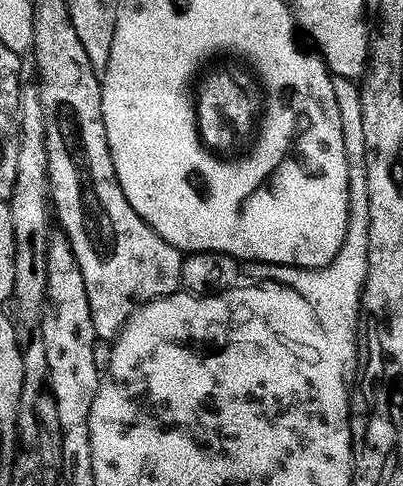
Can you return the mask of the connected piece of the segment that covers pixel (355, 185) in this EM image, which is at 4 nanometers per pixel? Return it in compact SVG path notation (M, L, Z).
M334 77L336 103L340 106L340 123L344 123L344 151L348 155L348 171L350 172L350 218L348 219L348 235L344 239L344 247L340 247L340 255L328 263L323 269L301 269L287 265L260 265L250 263L245 266L245 280L250 283L269 283L280 285L283 289L296 291L316 311L316 319L320 319L320 327L324 327L324 335L328 344L334 349L339 359L357 358L358 327L362 320L362 293L366 289L368 279L368 255L370 254L370 204L368 203L368 167L366 166L366 144L364 143L364 107L362 106L362 90L357 84L343 77Z

